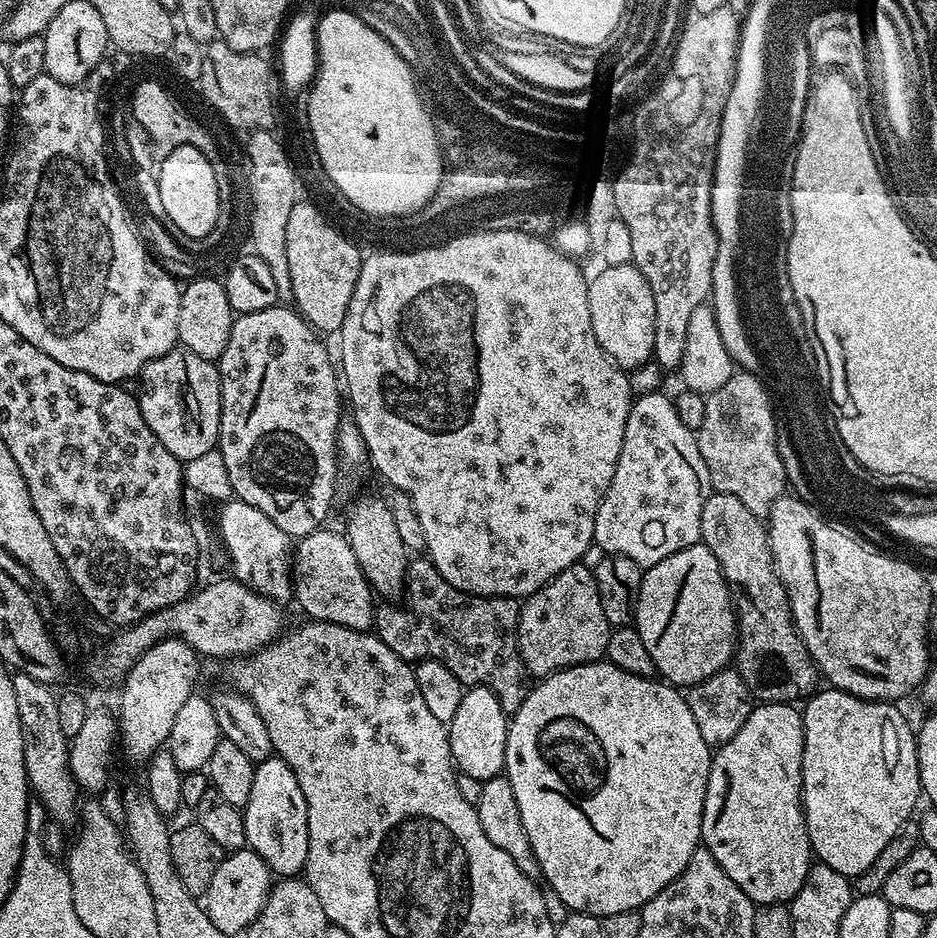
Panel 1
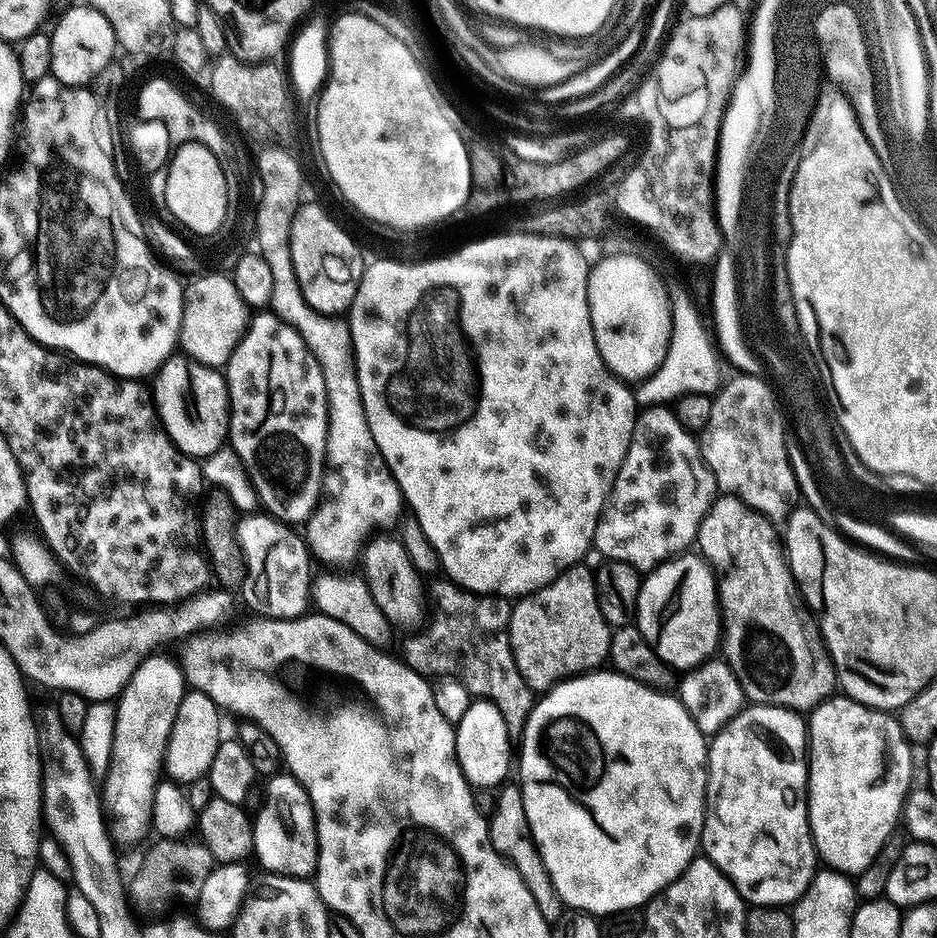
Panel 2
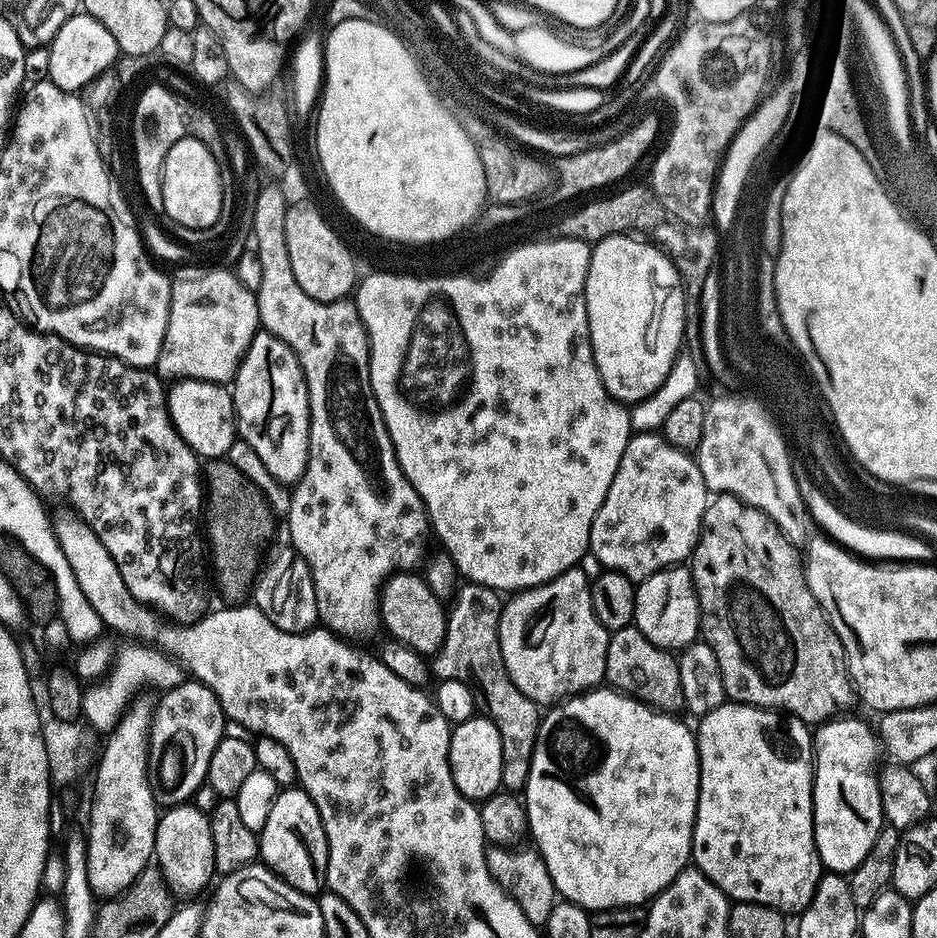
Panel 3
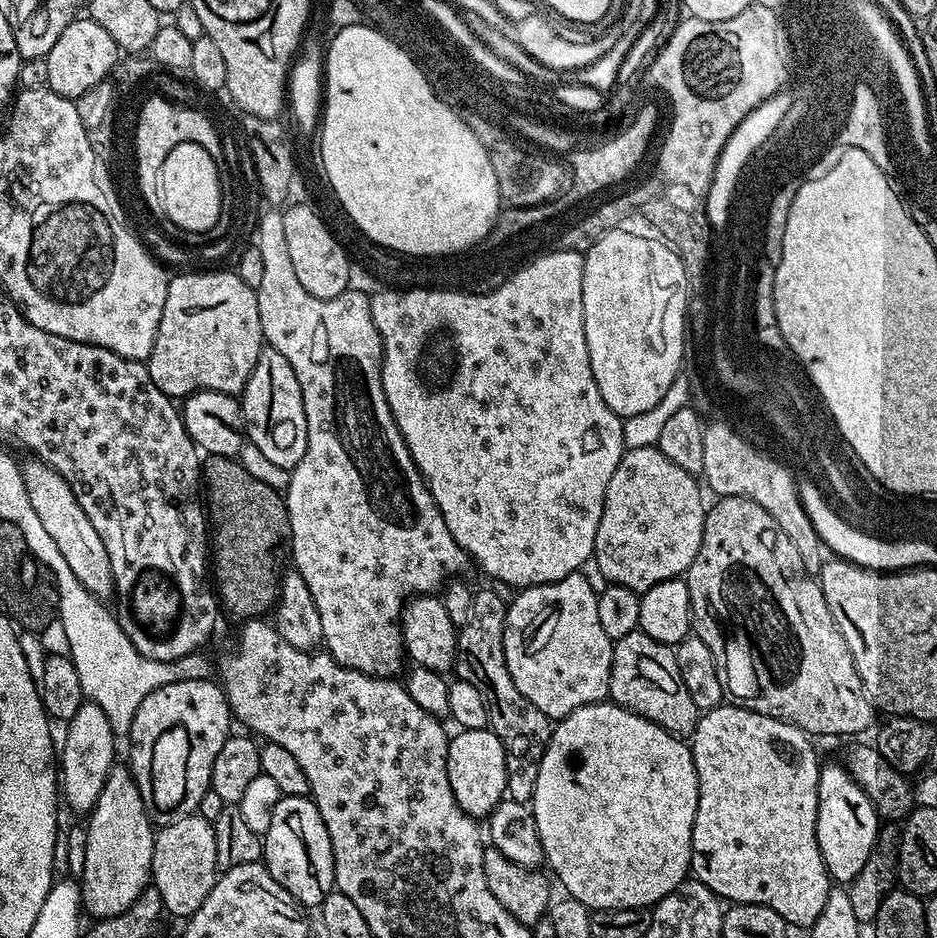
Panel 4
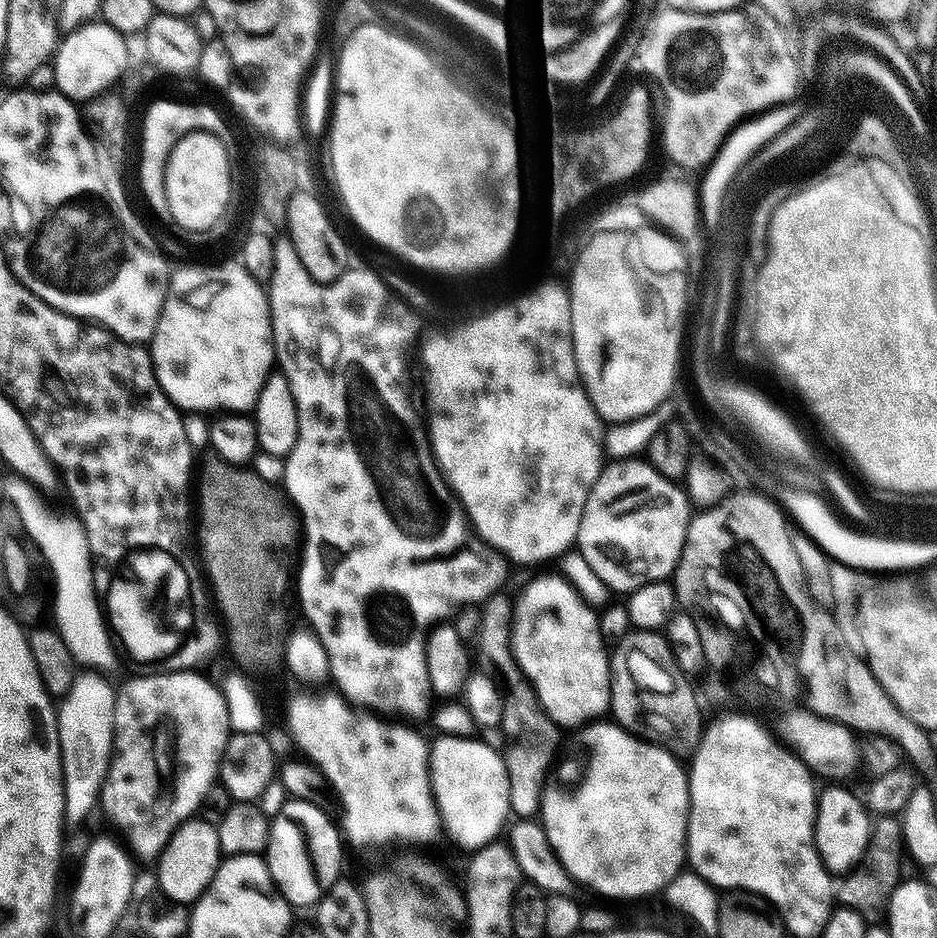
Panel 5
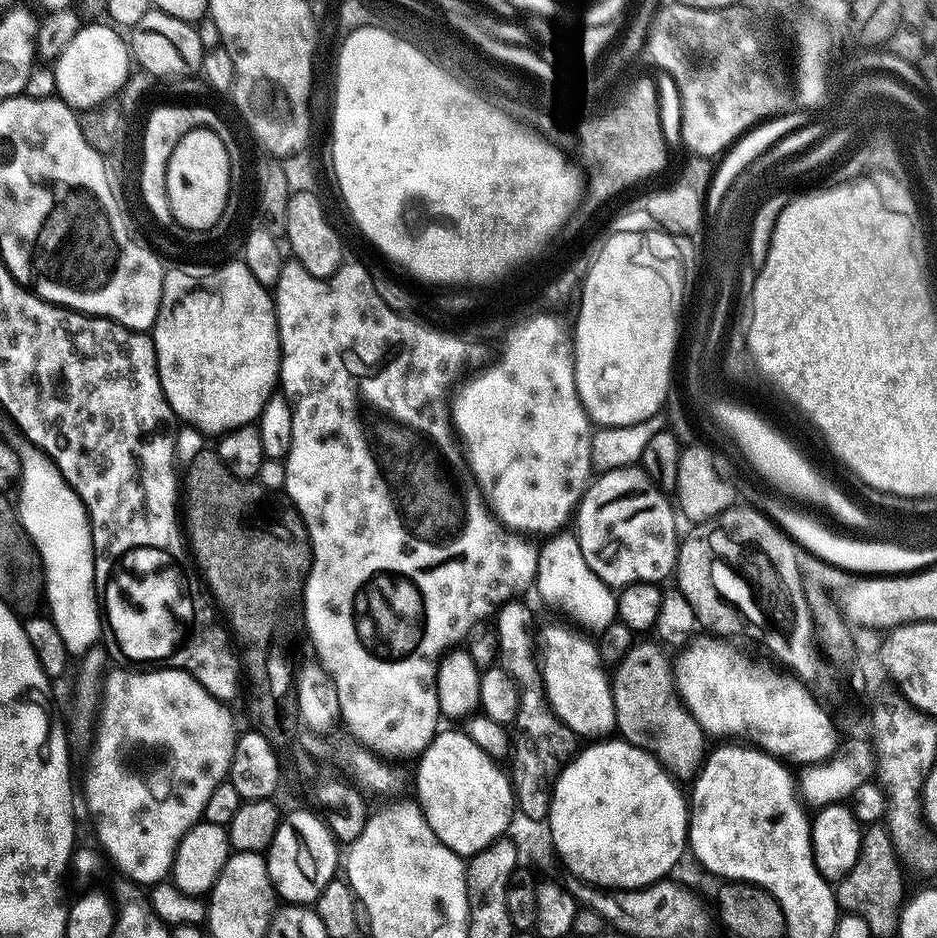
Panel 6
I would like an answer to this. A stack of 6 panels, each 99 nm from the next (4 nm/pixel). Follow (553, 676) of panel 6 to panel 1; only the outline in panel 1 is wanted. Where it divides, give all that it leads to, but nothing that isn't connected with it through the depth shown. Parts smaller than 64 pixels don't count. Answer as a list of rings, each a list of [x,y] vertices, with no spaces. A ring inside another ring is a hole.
[[[572,564],[520,604],[516,641],[529,677],[543,678],[575,664],[594,664],[605,659],[610,625],[606,614],[602,614],[596,573],[586,565]]]

